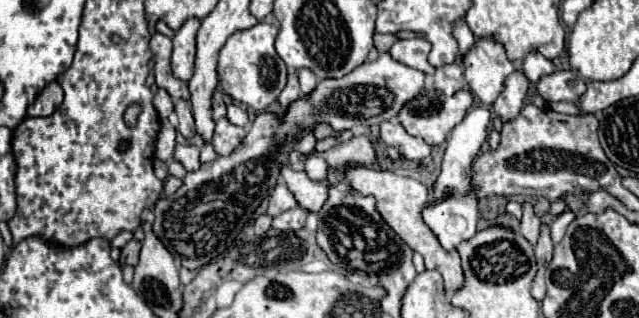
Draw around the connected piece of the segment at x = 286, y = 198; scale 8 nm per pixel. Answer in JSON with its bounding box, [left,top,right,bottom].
[267,184,297,216]

